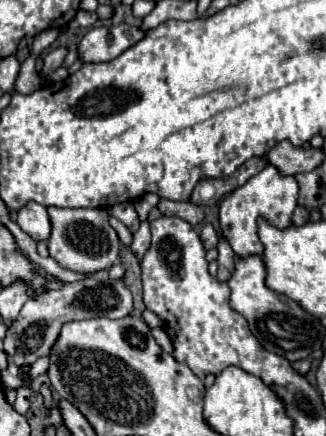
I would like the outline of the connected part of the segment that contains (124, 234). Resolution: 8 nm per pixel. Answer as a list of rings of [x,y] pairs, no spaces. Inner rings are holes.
[[[110,218],[110,224],[112,224],[112,228],[118,232],[118,238],[120,238],[120,242],[122,242],[122,246],[130,246],[132,244],[132,232],[120,222],[120,220],[116,220],[116,218]]]

